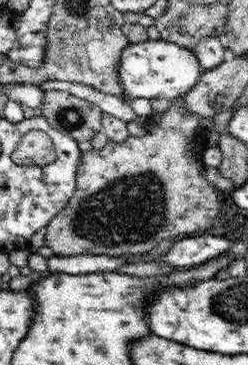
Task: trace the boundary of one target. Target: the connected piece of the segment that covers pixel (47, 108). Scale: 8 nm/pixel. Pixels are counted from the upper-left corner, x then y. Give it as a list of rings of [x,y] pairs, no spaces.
[[[44,91],[41,116],[58,131],[77,141],[90,140],[103,131],[102,110],[67,91]]]

